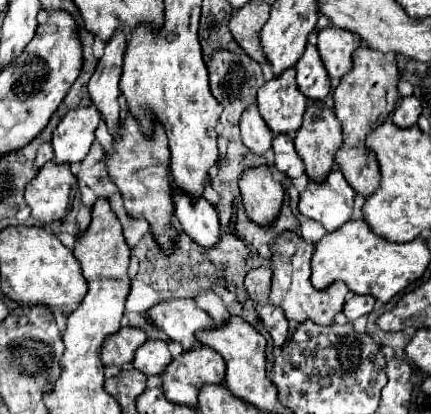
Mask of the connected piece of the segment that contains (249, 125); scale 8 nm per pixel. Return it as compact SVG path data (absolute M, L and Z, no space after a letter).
M250 104L240 118L240 132L242 132L242 142L254 152L254 154L264 154L270 144L272 144L272 130L262 122L262 116L258 114L256 104Z

